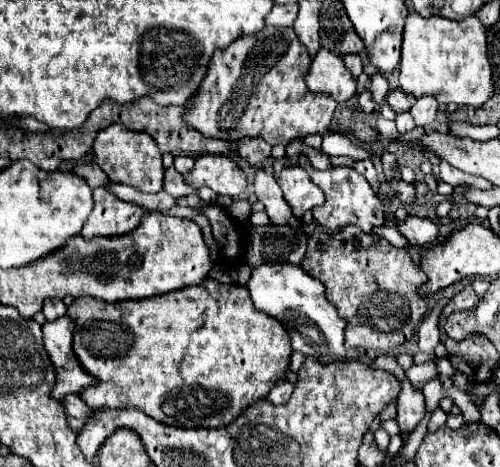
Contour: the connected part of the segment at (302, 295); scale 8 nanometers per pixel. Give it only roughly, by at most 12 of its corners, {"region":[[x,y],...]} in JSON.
{"region":[[262,264],[248,290],[278,318],[296,352],[358,362],[346,320],[320,280],[292,264]]}

